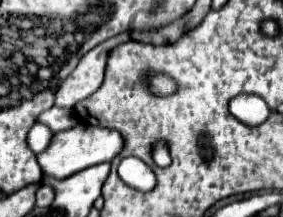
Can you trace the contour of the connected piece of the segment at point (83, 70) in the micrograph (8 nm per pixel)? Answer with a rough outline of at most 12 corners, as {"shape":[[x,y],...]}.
{"shape":[[122,32],[92,48],[56,90],[56,106],[72,108],[94,94],[108,52],[128,42]]}

